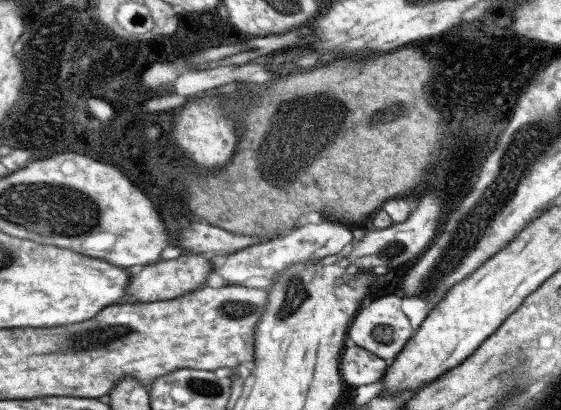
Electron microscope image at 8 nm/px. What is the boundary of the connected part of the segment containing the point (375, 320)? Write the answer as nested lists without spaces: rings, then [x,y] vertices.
[[[398,296],[376,298],[368,306],[360,308],[353,316],[346,336],[356,346],[384,359],[389,365],[414,333],[408,323],[408,318],[402,313],[403,303],[404,299]]]

